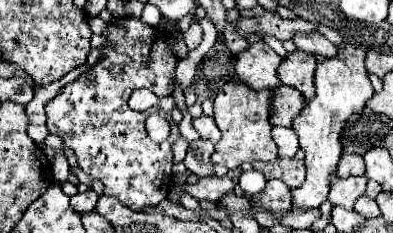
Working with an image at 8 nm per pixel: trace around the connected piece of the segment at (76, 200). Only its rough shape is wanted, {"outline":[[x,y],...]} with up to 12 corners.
{"outline":[[94,190],[72,196],[72,210],[78,214],[94,210],[98,194]]}

